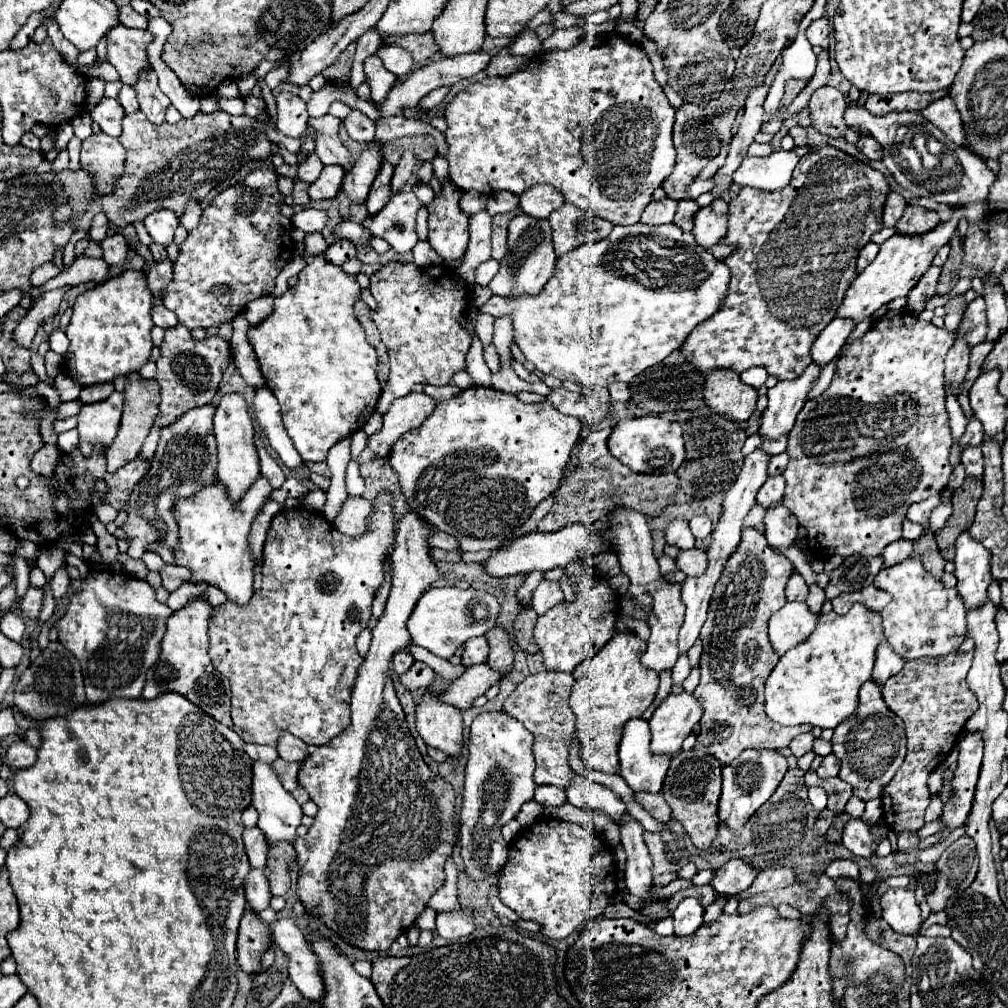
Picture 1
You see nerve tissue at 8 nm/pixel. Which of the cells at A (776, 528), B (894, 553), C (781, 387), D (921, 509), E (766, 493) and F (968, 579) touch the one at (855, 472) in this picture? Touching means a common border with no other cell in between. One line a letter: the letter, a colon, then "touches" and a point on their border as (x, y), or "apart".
A: touches (791, 512)
B: touches (888, 544)
C: touches (796, 416)
D: touches (919, 501)
E: touches (784, 487)
F: apart

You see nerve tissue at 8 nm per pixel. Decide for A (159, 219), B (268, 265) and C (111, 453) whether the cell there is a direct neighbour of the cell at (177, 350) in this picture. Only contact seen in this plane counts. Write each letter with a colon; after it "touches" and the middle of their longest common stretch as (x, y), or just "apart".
A: apart
B: touches (185, 326)
C: touches (155, 417)

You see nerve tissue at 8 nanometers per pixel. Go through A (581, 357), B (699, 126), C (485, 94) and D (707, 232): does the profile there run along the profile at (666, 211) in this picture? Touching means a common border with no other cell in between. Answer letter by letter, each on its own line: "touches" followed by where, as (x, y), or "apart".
A: touches (654, 224)
B: touches (671, 198)
C: touches (643, 210)
D: apart

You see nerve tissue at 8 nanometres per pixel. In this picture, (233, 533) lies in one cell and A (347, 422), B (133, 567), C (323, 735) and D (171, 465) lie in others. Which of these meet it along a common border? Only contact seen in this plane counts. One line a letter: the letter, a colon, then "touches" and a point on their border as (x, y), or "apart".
A: apart
B: apart
C: touches (241, 605)
D: touches (175, 507)

